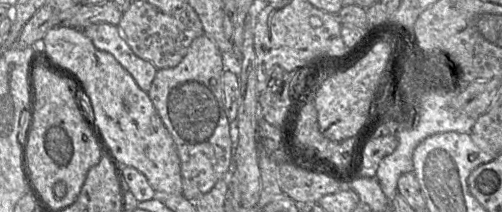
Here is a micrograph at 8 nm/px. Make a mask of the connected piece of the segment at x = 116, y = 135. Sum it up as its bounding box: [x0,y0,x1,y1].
[39,26,183,194]

